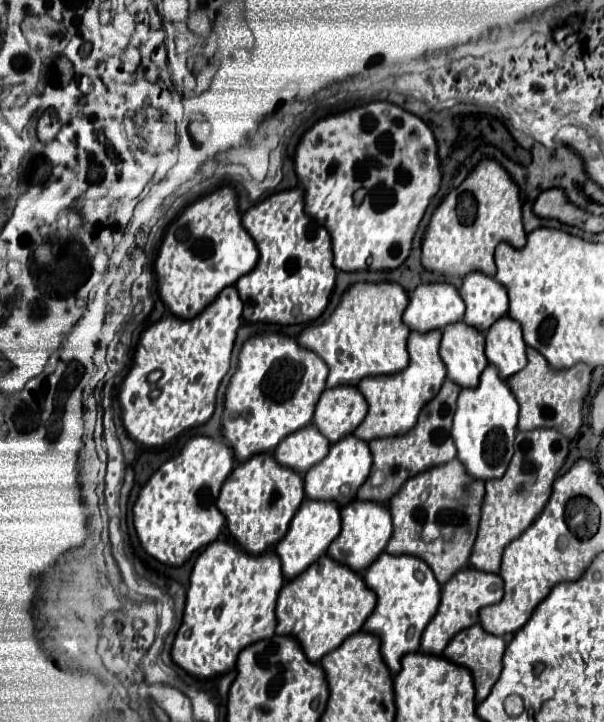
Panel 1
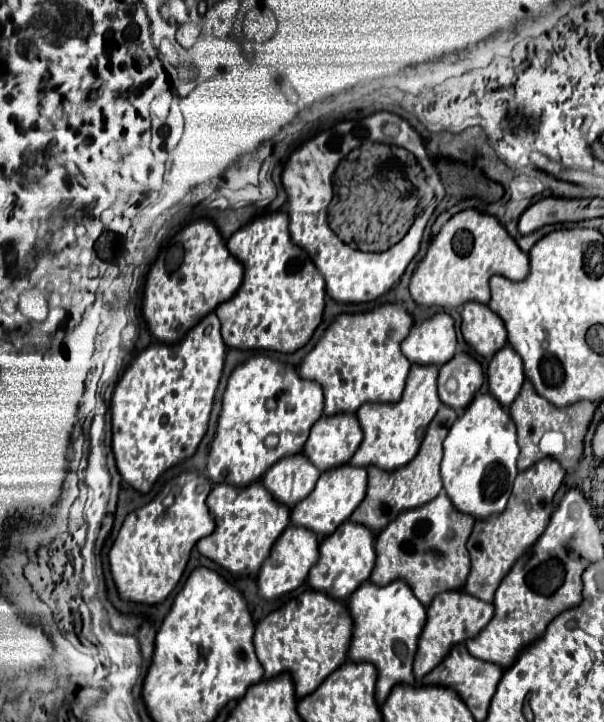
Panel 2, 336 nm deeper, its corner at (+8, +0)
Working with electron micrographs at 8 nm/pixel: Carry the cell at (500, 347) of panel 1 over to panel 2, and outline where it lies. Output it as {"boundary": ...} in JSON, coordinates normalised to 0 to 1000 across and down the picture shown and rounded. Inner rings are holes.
{"boundary":[[[843,476],[816,490],[806,510],[806,529],[810,543],[829,557],[829,562],[839,565],[856,551],[866,526],[863,493]]]}

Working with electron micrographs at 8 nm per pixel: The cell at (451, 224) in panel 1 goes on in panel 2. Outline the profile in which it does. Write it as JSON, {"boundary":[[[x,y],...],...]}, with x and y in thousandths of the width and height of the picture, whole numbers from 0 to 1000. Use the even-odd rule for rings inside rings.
{"boundary":[[[773,288],[773,291],[763,291],[753,299],[747,299],[747,305],[737,307],[730,321],[724,327],[717,327],[717,332],[710,335],[704,357],[694,363],[690,374],[680,382],[677,402],[680,402],[684,416],[697,424],[760,427],[780,416],[806,421],[810,418],[810,385],[816,380],[839,382],[843,388],[866,388],[873,377],[876,377],[876,355],[859,346],[859,341],[843,327],[843,321],[826,310],[826,305],[820,299]]]}

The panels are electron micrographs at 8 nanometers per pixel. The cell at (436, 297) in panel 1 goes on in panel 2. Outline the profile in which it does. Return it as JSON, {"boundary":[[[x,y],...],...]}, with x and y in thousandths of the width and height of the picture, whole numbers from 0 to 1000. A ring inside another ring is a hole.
{"boundary":[[[720,435],[710,443],[700,443],[697,449],[687,449],[677,457],[677,465],[664,474],[664,488],[671,490],[671,496],[680,504],[737,504],[740,499],[750,496],[753,490],[753,479],[757,479],[757,468],[753,468],[753,446],[743,435]]]}

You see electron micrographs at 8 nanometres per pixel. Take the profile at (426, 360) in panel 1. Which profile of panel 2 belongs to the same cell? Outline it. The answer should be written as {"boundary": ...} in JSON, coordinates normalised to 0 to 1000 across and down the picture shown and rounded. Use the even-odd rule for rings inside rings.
{"boundary":[[[684,504],[674,524],[674,535],[661,557],[601,560],[591,568],[591,582],[601,593],[601,612],[594,623],[584,629],[584,634],[578,637],[584,645],[604,648],[611,643],[621,643],[634,651],[654,651],[671,645],[690,629],[710,584],[717,582],[720,571],[730,562],[730,554],[724,548],[724,515],[727,515],[724,504],[710,504],[710,507]]]}

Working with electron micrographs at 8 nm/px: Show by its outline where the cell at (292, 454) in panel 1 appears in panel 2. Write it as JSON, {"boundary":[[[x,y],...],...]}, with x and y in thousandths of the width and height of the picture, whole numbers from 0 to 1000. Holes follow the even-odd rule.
{"boundary":[[[485,629],[459,637],[435,659],[435,673],[472,701],[485,704],[515,684],[531,654],[505,629]]]}

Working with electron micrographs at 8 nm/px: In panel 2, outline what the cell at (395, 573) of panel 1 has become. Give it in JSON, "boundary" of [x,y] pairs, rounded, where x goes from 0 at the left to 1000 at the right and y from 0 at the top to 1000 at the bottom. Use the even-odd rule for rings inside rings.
{"boundary":[[[608,803],[578,828],[578,848],[588,861],[578,911],[588,917],[614,917],[624,925],[627,939],[621,967],[634,975],[654,947],[687,947],[680,922],[694,878],[707,859],[704,839],[687,828],[671,803],[651,803],[637,812]]]}

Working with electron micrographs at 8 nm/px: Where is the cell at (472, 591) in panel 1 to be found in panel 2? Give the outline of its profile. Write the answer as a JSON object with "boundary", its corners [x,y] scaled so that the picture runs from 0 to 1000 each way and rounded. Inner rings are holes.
{"boundary":[[[740,817],[724,823],[707,842],[707,864],[690,892],[690,906],[684,917],[687,942],[694,945],[707,931],[714,931],[740,909],[750,892],[770,889],[773,884],[783,884],[790,873],[800,873],[813,856],[816,856],[816,837],[786,828],[770,817]]]}

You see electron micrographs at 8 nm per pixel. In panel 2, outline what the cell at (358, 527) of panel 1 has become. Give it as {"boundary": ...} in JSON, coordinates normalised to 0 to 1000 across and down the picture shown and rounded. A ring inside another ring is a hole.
{"boundary":[[[575,720],[551,740],[545,740],[528,756],[528,778],[512,789],[512,809],[522,817],[545,823],[548,828],[578,828],[594,809],[601,809],[621,784],[621,742],[601,729]]]}

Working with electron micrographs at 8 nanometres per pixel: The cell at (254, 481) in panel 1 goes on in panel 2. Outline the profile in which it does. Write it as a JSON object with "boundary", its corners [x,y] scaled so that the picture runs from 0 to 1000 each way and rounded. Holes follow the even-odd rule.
{"boundary":[[[419,668],[412,673],[382,673],[382,670],[356,670],[343,701],[356,720],[356,737],[333,745],[326,759],[336,770],[366,781],[379,792],[389,795],[425,795],[435,776],[445,770],[445,762],[469,731],[478,726],[478,704],[452,693],[442,676],[432,668]]]}

